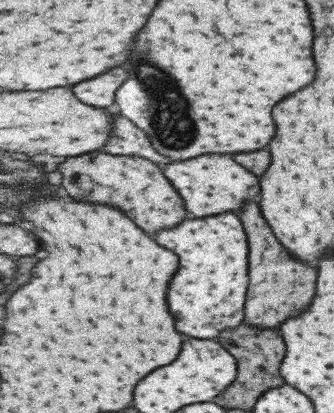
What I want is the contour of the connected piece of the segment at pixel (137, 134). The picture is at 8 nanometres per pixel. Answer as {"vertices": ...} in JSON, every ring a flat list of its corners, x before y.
{"vertices":[[116,110,114,111,112,135,106,140,108,143,102,147,103,153,114,156,142,157,162,167,173,163,169,157,155,151,148,134]]}

